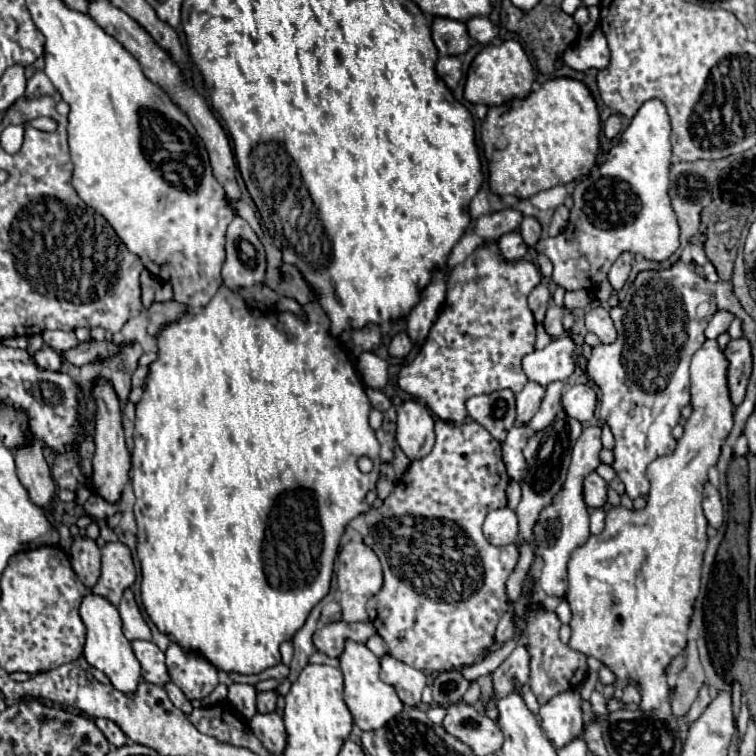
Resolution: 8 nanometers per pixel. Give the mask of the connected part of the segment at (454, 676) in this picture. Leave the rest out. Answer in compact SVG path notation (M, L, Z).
M450 669L444 673L438 673L438 677L432 683L432 699L436 705L448 707L452 703L462 701L462 695L468 691L470 681L462 677L458 669Z

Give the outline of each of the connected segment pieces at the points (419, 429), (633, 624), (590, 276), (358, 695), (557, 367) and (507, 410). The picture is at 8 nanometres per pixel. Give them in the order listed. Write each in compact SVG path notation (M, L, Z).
M408 399L398 407L396 443L410 461L426 457L434 447L434 417L414 399Z
M706 339L690 363L690 405L694 411L684 425L684 437L678 441L672 455L658 457L648 465L648 505L642 511L628 511L622 505L612 507L606 513L604 531L600 535L592 535L582 547L578 547L568 563L566 601L572 609L572 637L568 647L602 661L616 675L616 689L624 689L634 683L640 693L640 709L654 709L670 699L672 687L668 685L668 667L670 661L686 647L686 631L700 591L702 557L708 541L708 521L702 513L706 475L708 469L716 465L720 447L732 429L734 405L728 391L726 371L728 359L718 347L718 341Z
M650 99L632 117L630 125L622 133L622 139L610 149L606 161L576 183L572 193L574 207L570 211L570 221L566 229L558 237L548 237L536 243L536 251L544 253L554 265L552 279L556 285L562 285L566 291L576 291L576 289L594 291L608 277L608 271L612 263L620 257L620 253L630 251L646 259L664 261L678 249L680 229L668 197L670 155L672 155L670 117L662 101Z
M346 639L344 651L340 655L340 671L344 675L344 703L348 705L356 725L362 731L380 729L386 721L402 711L402 701L398 699L394 687L380 681L380 659L362 643Z
M570 335L556 337L540 351L532 351L522 359L522 367L530 381L548 385L566 381L574 373L574 341Z
M510 389L478 395L466 403L468 415L480 423L496 441L504 441L508 429L516 423L516 403Z

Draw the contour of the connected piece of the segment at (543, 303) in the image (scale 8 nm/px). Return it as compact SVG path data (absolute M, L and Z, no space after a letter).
M538 285L532 293L530 293L530 309L536 317L538 323L544 321L544 315L546 315L546 309L550 305L550 291L546 285Z

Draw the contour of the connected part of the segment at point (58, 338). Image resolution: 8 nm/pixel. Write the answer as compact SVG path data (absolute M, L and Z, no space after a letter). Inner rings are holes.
M44 331L42 333L44 343L56 351L66 351L66 349L74 349L78 345L78 339L72 331Z

